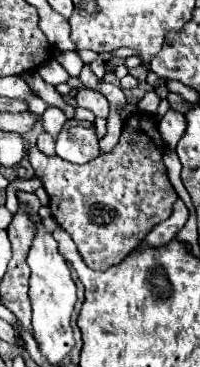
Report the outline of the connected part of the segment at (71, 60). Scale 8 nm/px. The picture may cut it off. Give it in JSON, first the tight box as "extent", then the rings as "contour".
{"extent":[57,49,83,77],"contour":[[[73,49],[73,51],[59,51],[61,55],[57,55],[57,61],[65,67],[65,71],[71,75],[71,77],[79,77],[81,69],[83,69],[83,61],[79,57],[79,53]]]}

